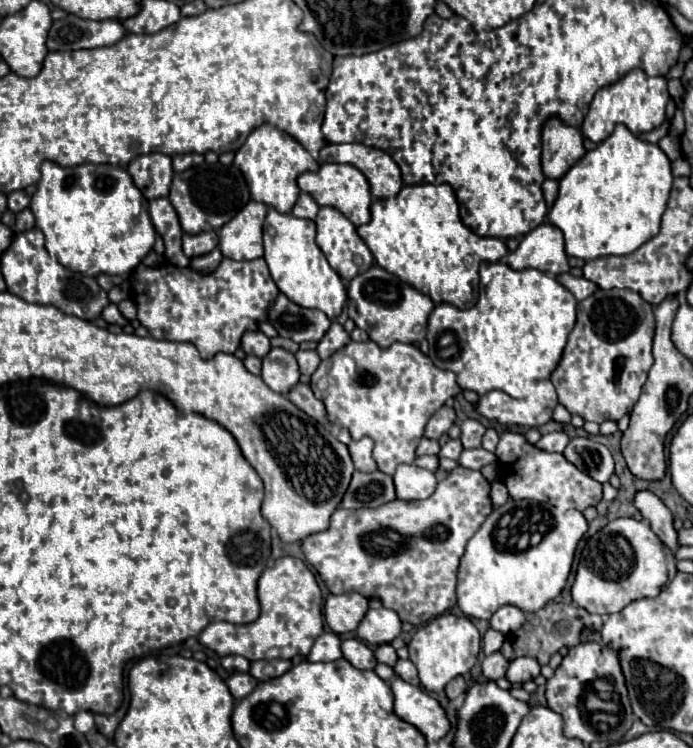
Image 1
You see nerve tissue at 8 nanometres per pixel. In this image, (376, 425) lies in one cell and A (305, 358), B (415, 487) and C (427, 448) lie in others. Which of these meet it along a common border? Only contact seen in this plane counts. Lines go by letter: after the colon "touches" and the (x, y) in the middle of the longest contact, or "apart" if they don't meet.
A: touches (316, 368)
B: touches (401, 463)
C: touches (417, 446)

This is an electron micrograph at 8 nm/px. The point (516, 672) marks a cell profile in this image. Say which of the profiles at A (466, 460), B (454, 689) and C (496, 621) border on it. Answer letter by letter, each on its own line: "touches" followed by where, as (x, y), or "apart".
A: apart
B: apart
C: apart

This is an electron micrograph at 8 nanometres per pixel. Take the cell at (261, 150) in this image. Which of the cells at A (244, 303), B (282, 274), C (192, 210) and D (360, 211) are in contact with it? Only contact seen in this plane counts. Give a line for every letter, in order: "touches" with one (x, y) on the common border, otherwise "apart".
A: apart
B: touches (278, 210)
C: touches (244, 180)
D: touches (302, 173)

